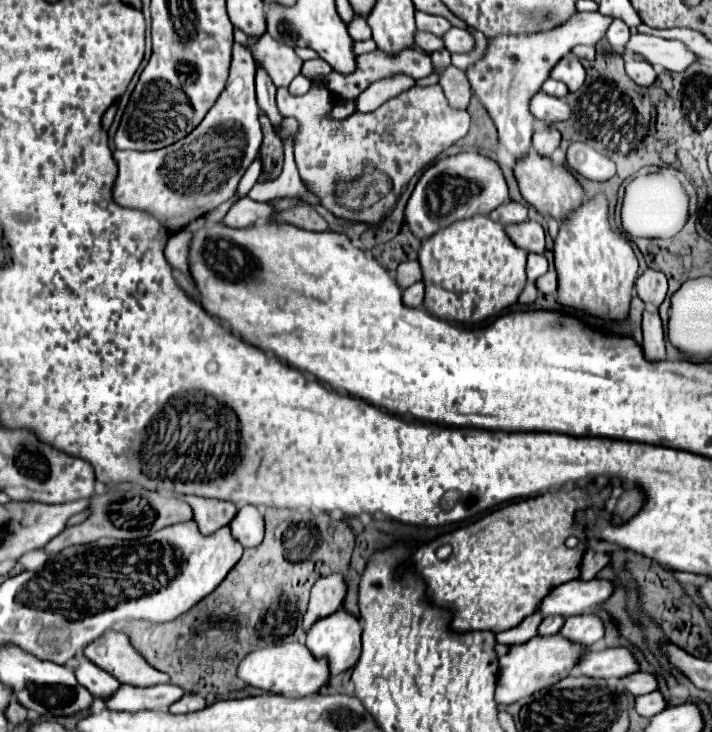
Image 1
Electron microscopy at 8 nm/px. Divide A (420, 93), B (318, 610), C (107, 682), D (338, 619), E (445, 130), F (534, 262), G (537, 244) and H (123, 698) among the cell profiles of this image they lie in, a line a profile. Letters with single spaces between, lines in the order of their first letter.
A E
B
C
D
F
G
H

